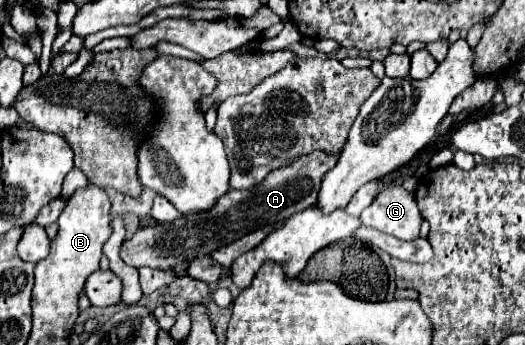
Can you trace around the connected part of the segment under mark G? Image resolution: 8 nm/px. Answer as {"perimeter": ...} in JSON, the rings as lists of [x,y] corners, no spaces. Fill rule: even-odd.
{"perimeter":[[[384,187],[360,215],[364,225],[398,239],[416,239],[420,235],[422,215],[414,193],[404,187]]]}

